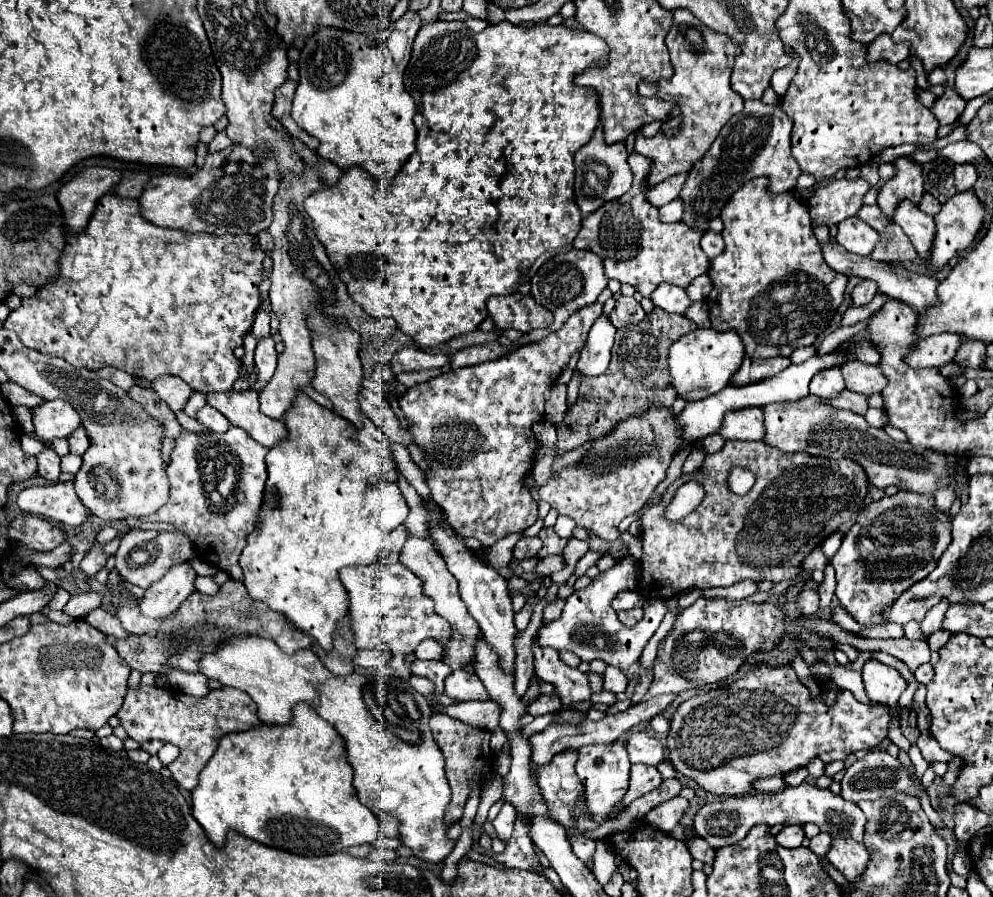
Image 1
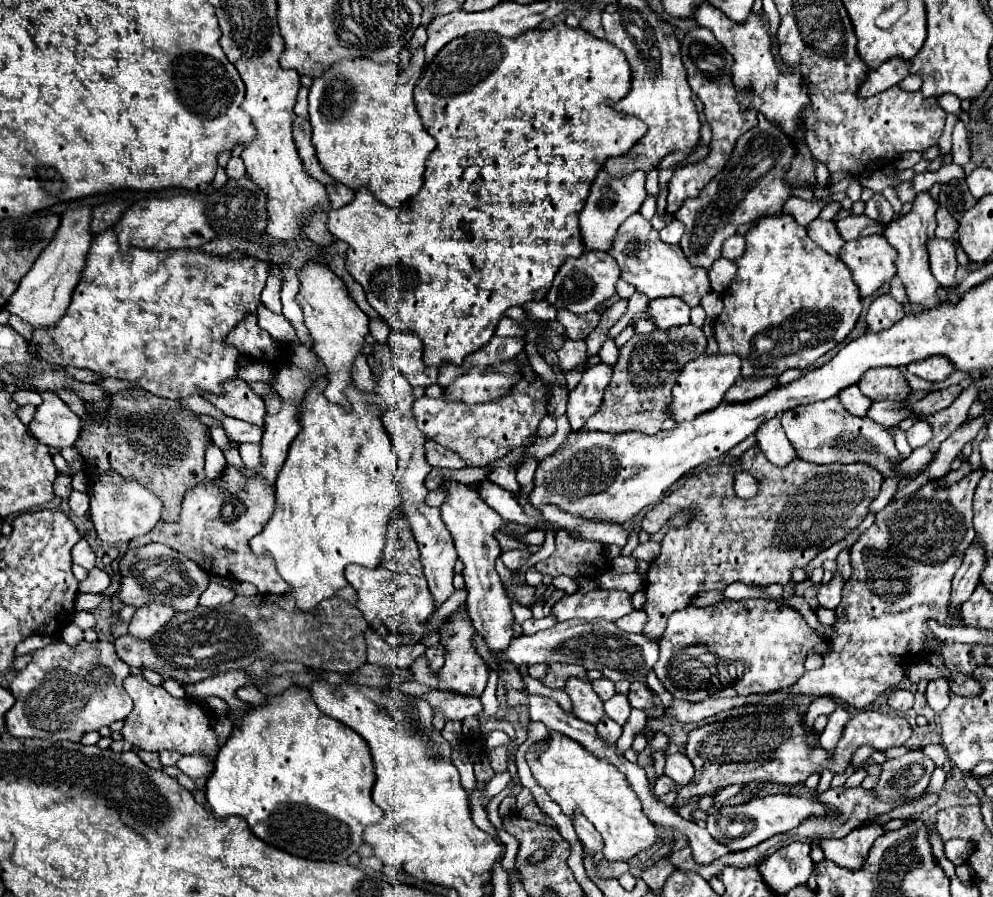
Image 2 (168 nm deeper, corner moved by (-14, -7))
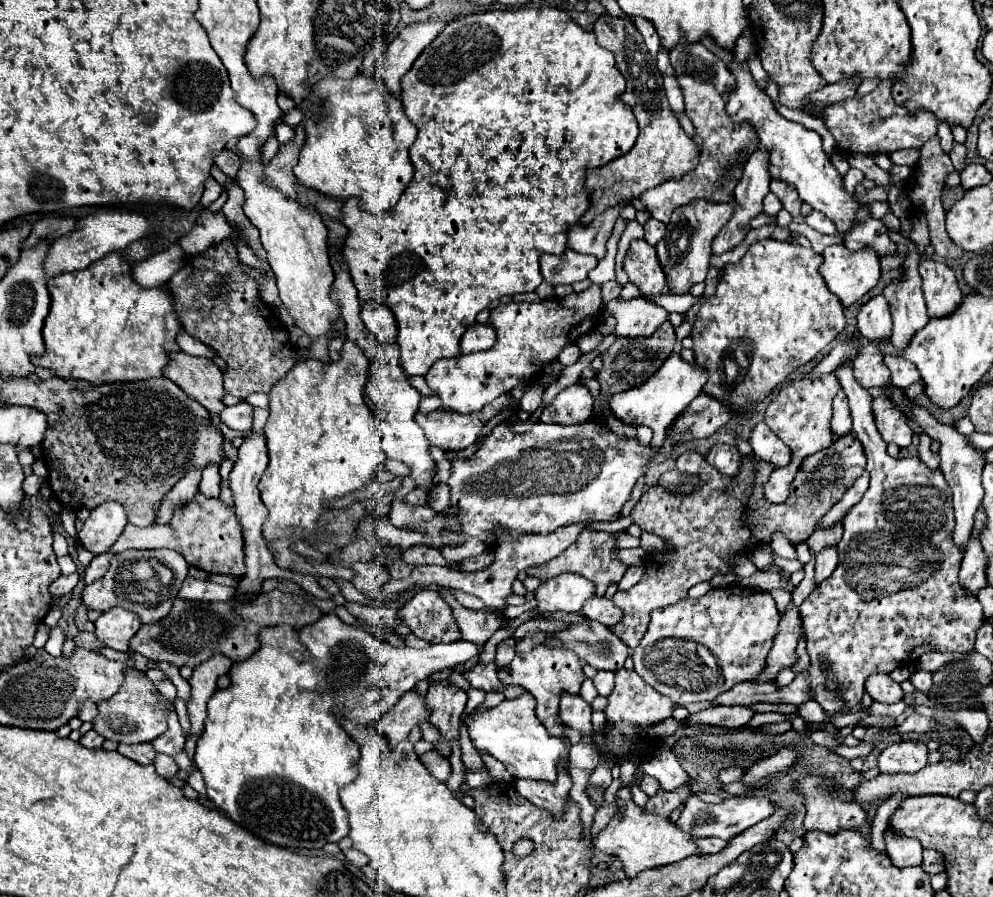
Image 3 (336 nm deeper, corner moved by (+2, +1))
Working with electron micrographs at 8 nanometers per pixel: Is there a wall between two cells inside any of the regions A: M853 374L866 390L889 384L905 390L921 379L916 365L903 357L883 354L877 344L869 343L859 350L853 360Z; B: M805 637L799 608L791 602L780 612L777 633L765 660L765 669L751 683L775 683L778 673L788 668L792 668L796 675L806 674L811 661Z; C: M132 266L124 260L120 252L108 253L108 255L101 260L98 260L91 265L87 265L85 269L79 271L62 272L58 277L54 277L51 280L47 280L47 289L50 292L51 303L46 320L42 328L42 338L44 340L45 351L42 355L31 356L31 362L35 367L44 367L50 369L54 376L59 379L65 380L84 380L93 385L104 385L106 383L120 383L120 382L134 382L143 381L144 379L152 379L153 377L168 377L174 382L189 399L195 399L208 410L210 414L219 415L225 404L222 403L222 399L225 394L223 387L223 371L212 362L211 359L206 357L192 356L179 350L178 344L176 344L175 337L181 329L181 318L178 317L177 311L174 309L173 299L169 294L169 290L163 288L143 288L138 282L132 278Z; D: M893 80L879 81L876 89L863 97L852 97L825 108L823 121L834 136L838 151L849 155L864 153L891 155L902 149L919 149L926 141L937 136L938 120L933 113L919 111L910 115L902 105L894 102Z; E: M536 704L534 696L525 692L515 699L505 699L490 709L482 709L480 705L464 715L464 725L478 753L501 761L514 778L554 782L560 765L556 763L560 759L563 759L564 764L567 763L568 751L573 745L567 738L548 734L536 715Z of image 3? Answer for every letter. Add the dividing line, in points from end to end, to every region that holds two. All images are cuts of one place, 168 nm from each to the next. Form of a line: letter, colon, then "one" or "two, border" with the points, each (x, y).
A: two, border (883, 354), (883, 363), (890, 372), (890, 383)
B: two, border (804, 635), (795, 646), (797, 659), (791, 665), (792, 667)
C: two, border (178, 350), (172, 350), (167, 355), (167, 362), (162, 369), (163, 375)
D: one
E: one

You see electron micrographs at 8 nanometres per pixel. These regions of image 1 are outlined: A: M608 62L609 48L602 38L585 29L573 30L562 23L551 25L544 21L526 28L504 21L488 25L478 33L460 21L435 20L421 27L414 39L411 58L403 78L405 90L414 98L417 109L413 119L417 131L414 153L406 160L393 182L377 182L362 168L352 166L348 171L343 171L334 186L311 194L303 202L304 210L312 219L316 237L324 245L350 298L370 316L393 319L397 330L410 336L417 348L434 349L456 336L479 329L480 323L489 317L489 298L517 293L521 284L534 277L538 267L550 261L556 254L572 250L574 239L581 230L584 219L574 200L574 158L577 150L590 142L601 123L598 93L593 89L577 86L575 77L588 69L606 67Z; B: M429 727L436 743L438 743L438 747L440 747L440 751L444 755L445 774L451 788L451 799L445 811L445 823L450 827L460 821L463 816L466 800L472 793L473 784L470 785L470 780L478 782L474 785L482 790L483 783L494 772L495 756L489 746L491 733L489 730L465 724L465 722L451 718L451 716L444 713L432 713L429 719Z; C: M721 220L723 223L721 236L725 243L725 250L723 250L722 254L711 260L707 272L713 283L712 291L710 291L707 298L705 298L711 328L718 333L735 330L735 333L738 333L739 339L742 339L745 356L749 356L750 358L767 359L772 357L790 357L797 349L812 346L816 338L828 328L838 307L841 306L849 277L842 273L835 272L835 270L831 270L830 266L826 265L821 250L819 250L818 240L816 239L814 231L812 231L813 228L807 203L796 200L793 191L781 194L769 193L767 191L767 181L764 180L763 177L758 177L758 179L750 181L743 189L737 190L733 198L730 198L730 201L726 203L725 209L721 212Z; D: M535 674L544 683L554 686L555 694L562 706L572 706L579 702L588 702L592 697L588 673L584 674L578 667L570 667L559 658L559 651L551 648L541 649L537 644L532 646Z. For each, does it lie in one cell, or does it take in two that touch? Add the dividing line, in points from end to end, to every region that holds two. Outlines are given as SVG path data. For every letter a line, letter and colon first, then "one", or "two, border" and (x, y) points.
A: one
B: one
C: one
D: one

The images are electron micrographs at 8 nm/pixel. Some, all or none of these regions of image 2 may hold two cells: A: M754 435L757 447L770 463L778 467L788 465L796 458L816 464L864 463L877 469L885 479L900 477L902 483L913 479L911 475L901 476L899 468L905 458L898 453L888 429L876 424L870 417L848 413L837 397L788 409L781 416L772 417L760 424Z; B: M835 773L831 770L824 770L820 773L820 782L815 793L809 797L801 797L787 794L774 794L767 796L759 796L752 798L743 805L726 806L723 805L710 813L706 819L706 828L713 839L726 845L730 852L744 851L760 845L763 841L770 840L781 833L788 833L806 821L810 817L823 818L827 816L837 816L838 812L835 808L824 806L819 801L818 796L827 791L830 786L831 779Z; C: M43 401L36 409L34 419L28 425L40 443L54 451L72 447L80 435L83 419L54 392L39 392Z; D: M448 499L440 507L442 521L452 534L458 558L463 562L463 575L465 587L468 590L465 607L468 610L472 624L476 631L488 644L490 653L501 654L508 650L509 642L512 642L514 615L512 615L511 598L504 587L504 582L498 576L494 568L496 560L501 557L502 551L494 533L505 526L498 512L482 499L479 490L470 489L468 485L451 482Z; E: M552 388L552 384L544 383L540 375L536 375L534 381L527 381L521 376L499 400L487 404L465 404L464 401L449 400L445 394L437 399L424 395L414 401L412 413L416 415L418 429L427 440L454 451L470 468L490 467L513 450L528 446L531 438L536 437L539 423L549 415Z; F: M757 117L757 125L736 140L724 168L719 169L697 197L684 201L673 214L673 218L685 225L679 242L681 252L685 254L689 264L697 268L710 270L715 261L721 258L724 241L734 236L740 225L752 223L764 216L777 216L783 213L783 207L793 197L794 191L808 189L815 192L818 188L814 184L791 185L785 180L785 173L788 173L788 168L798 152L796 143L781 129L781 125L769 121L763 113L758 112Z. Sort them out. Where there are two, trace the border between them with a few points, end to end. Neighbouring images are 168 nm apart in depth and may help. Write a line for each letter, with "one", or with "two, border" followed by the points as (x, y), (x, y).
A: two, border (781, 416), (782, 430), (797, 457)
B: one
C: one
D: one
E: one
F: one

